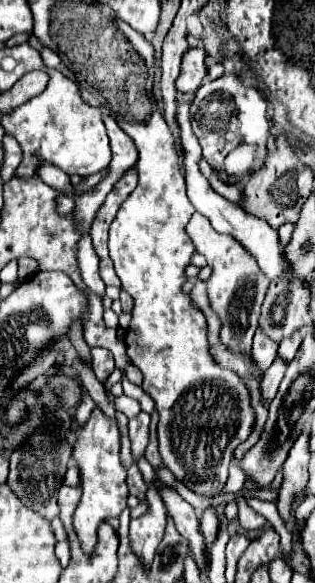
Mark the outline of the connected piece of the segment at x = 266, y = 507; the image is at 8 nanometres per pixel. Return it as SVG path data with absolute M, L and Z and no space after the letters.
M249 498L247 502L252 509L264 516L268 522L272 524L275 531L280 533L280 537L282 537L282 551L284 551L284 553L290 553L290 541L292 541L292 535L290 535L290 531L284 527L276 503L262 501L258 498Z

